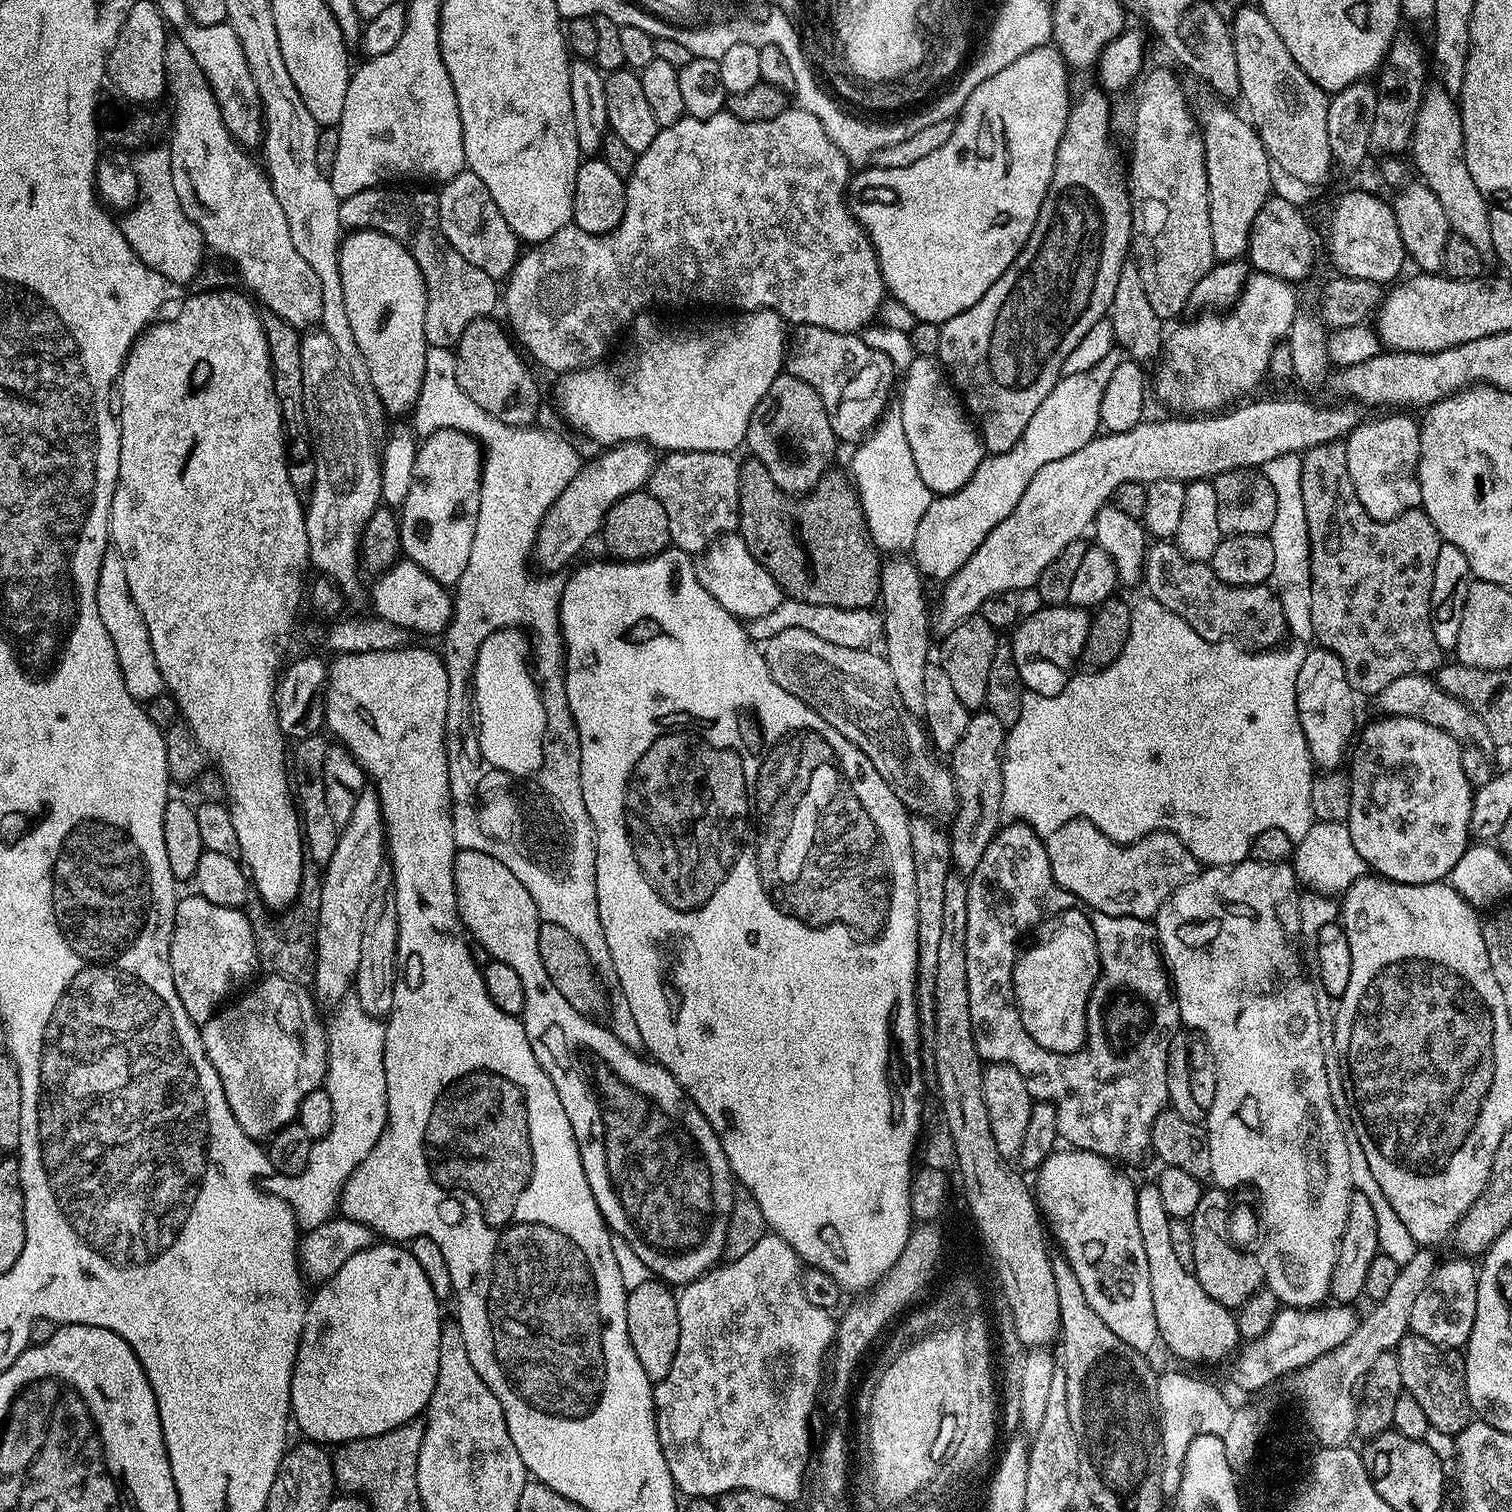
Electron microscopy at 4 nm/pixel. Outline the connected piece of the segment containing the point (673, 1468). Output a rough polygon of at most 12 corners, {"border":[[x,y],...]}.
{"border":[[776,1233],[677,1295],[688,1498],[804,1492],[835,1319]]}

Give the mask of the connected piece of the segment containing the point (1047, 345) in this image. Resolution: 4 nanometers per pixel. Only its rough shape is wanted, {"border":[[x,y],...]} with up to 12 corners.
{"border":[[1084,92],[1034,230],[939,363],[989,453],[1109,315],[1132,242]]}

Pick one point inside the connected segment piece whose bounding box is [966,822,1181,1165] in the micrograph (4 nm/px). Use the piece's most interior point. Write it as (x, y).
(1106, 1101)

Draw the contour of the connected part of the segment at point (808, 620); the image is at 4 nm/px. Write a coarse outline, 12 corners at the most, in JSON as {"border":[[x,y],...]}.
{"border":[[781,599],[747,621],[757,642],[810,630],[834,646],[871,649],[882,616],[872,608]]}

